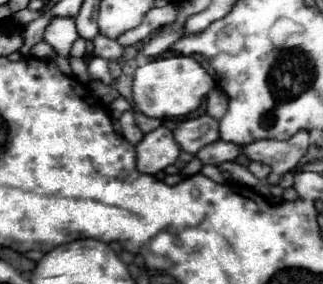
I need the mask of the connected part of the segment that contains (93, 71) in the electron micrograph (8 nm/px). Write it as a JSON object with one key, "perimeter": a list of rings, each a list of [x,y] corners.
{"perimeter":[[[91,57],[91,61],[87,63],[87,71],[91,75],[91,79],[95,81],[101,81],[105,85],[109,85],[113,79],[109,75],[109,67],[107,67],[107,61],[101,59],[101,57]]]}

